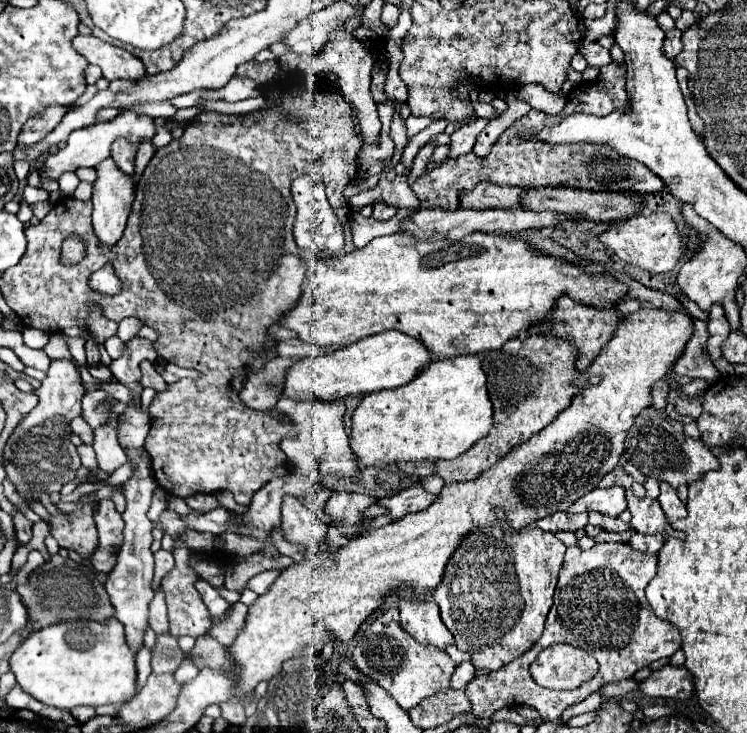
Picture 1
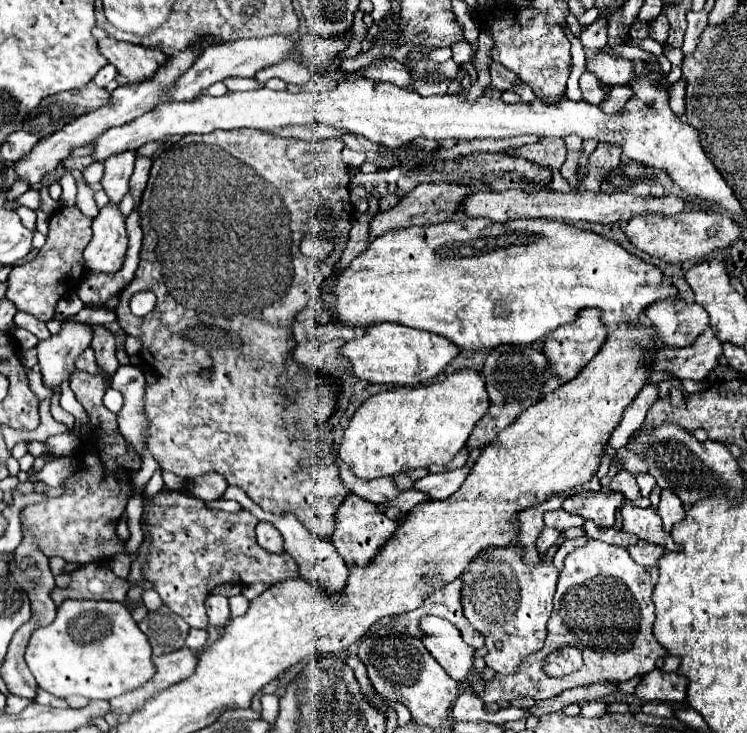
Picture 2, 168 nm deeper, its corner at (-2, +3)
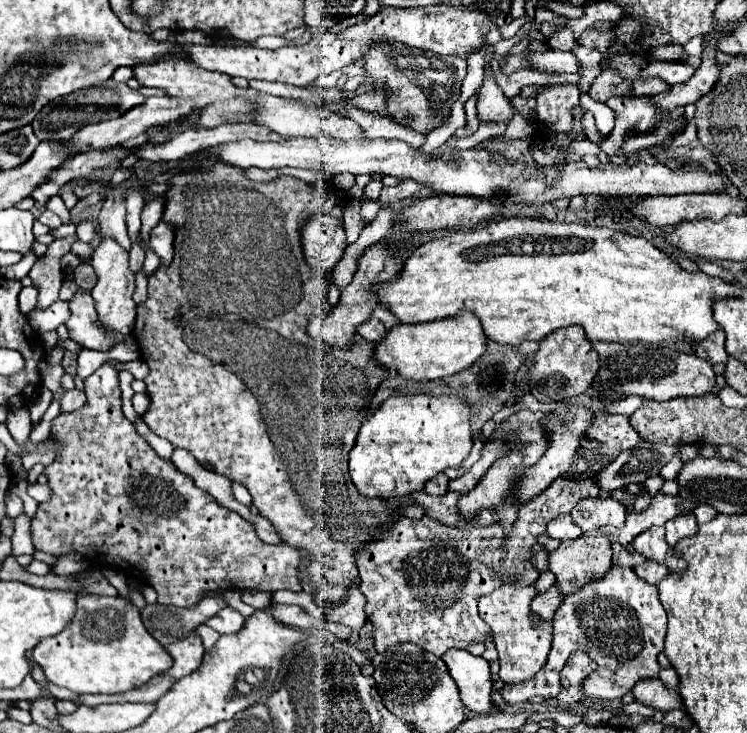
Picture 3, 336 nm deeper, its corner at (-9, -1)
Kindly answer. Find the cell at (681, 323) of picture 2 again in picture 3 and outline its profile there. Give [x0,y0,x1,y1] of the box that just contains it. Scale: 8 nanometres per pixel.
[694,329,728,365]

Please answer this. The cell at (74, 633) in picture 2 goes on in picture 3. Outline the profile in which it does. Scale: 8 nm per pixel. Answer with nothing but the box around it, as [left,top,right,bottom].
[32,595,170,693]

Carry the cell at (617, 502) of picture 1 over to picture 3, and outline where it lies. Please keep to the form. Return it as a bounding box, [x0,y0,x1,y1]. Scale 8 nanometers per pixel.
[572,499,626,531]

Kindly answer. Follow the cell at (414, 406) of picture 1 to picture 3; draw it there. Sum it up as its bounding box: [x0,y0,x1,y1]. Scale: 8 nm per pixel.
[350,395,472,499]

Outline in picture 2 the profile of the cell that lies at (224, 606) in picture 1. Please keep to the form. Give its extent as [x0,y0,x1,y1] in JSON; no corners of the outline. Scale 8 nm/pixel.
[205,595,229,625]

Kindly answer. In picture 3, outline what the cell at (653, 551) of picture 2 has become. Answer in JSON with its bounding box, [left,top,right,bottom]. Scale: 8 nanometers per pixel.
[634,561,670,585]

